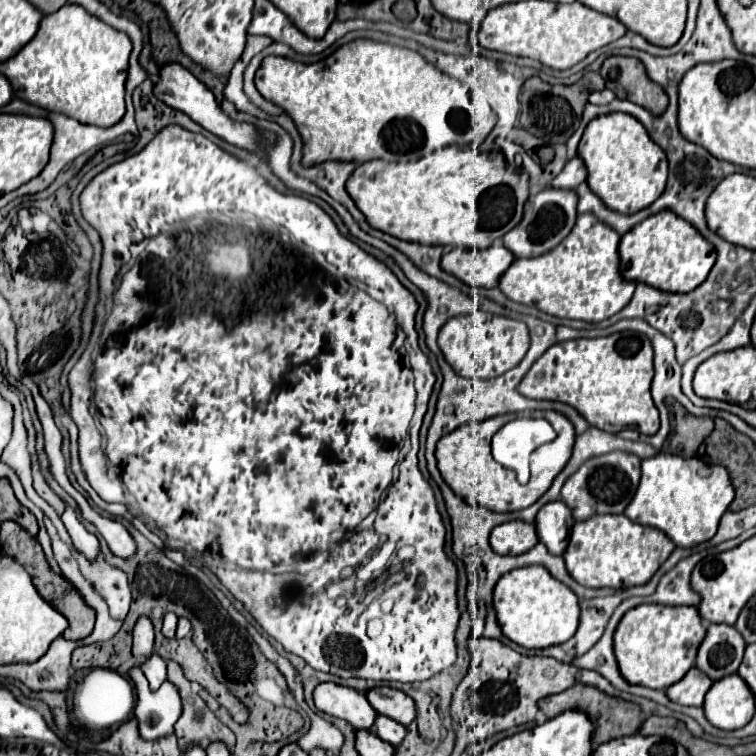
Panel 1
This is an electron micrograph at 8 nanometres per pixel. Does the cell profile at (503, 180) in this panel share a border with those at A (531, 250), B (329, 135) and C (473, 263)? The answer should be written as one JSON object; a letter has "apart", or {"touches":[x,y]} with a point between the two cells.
{"A":{"touches":[520,218]},"B":{"touches":[388,160]},"C":{"touches":[486,248]}}

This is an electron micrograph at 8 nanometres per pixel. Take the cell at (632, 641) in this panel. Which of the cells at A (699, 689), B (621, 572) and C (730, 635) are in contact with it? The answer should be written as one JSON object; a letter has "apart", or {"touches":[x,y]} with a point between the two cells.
{"A":{"touches":[682,678]},"B":"apart","C":{"touches":[699,647]}}

